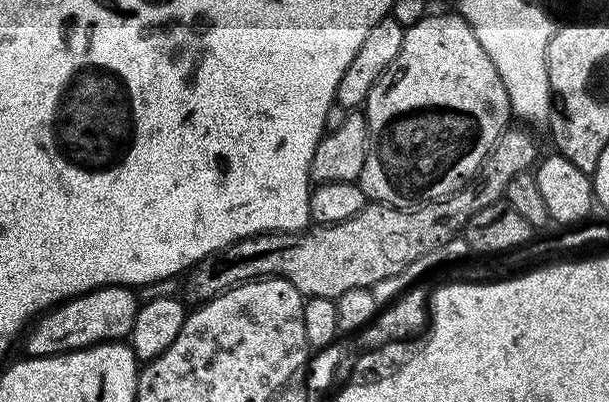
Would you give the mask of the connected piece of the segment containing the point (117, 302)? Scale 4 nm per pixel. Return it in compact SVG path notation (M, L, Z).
M103 285L88 293L70 297L67 301L55 305L45 313L40 313L22 338L24 354L27 357L55 357L59 353L69 353L72 349L87 349L90 345L119 343L130 338L133 331L133 319L137 319L140 298L135 298L136 290L126 285Z

